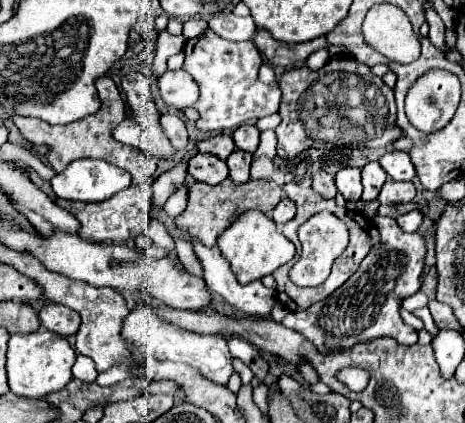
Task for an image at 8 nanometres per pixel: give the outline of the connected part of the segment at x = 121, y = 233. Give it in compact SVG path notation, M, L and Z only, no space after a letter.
M131 185L125 191L119 191L117 195L101 203L73 203L67 199L55 199L55 203L77 217L77 221L81 223L79 235L83 239L99 243L125 243L129 239L135 239L137 235L141 235L141 221L151 211L151 199L145 197L135 185Z

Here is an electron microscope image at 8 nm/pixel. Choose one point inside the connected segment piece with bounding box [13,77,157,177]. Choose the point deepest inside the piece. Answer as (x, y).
(91, 137)

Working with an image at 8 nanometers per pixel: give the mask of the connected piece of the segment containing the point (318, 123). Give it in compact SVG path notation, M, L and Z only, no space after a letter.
M339 55L329 59L325 67L313 71L309 67L291 67L281 79L279 87L283 91L281 101L281 123L277 125L277 155L281 159L295 159L305 149L335 149L335 147L389 147L395 139L403 135L403 131L395 123L395 97L393 91L381 81L381 77L373 75L365 63L359 63L351 55Z

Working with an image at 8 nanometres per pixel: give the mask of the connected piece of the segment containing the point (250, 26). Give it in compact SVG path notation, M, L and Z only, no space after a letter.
M219 13L209 21L209 27L223 39L229 41L249 41L255 33L255 23L251 17L237 17L233 13Z

